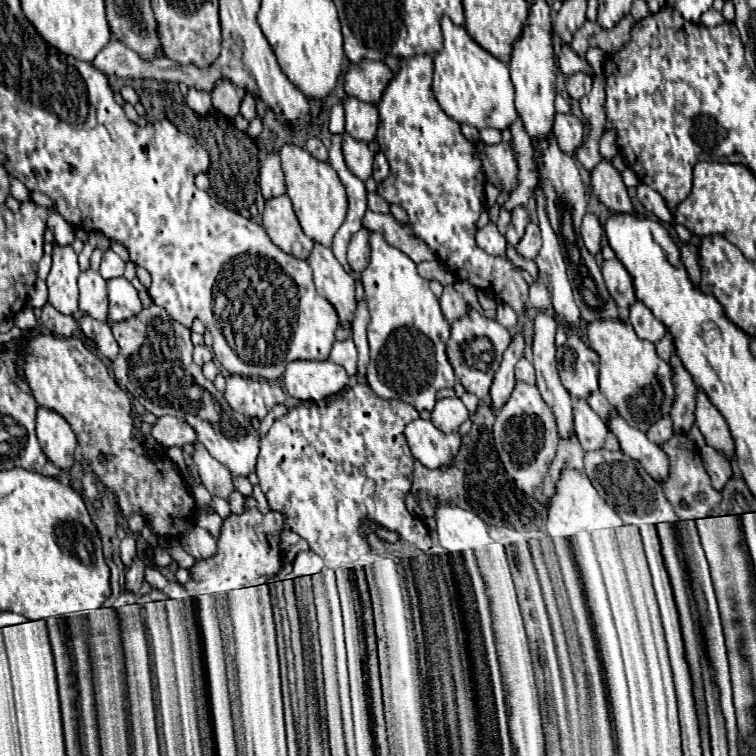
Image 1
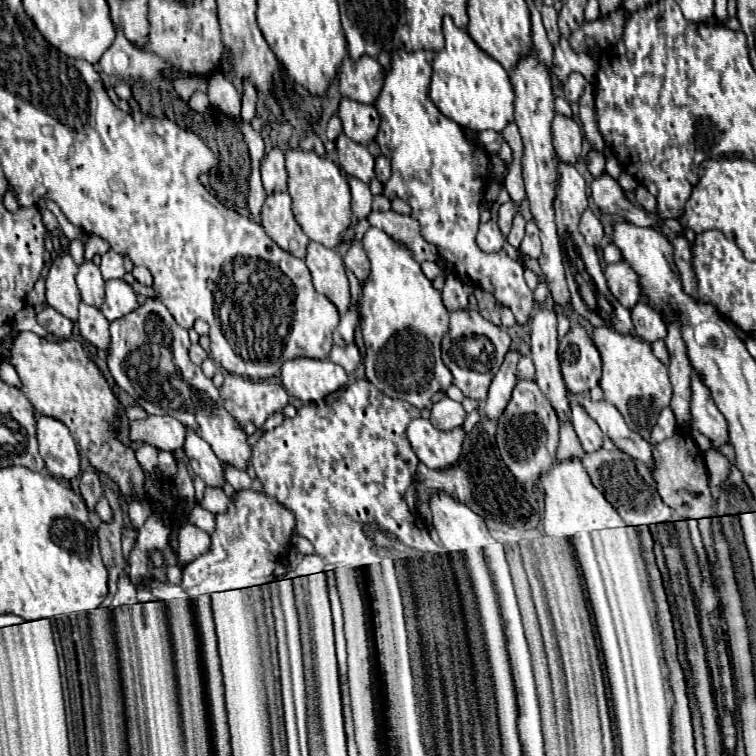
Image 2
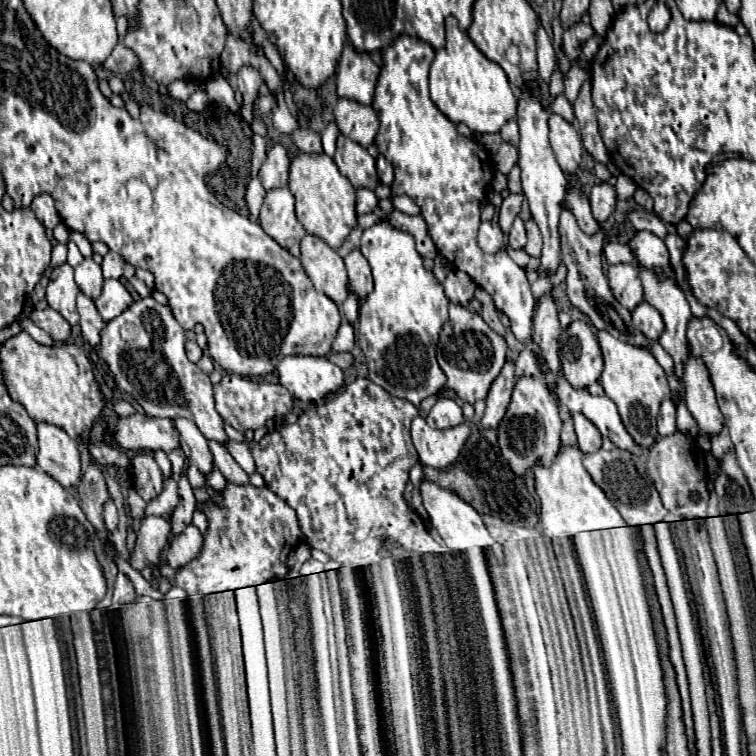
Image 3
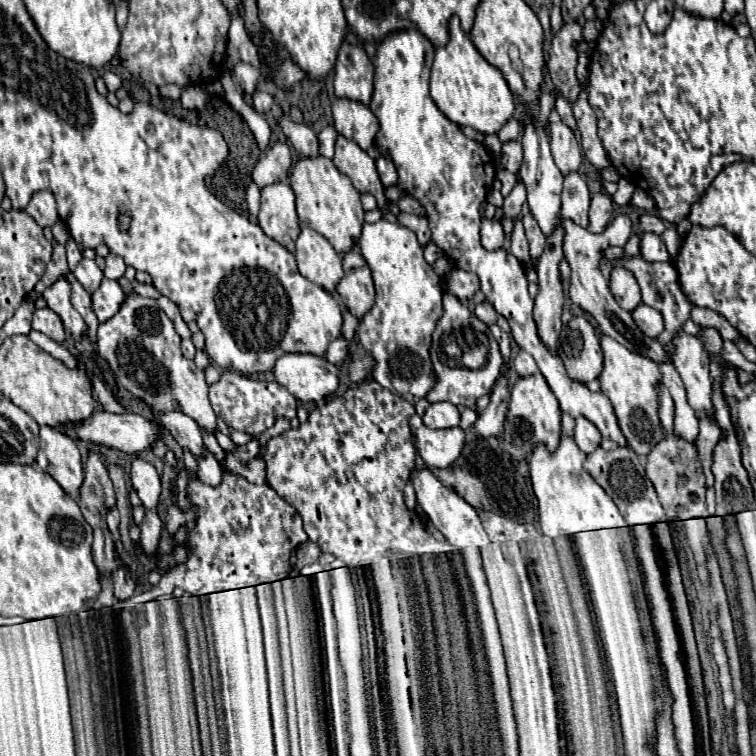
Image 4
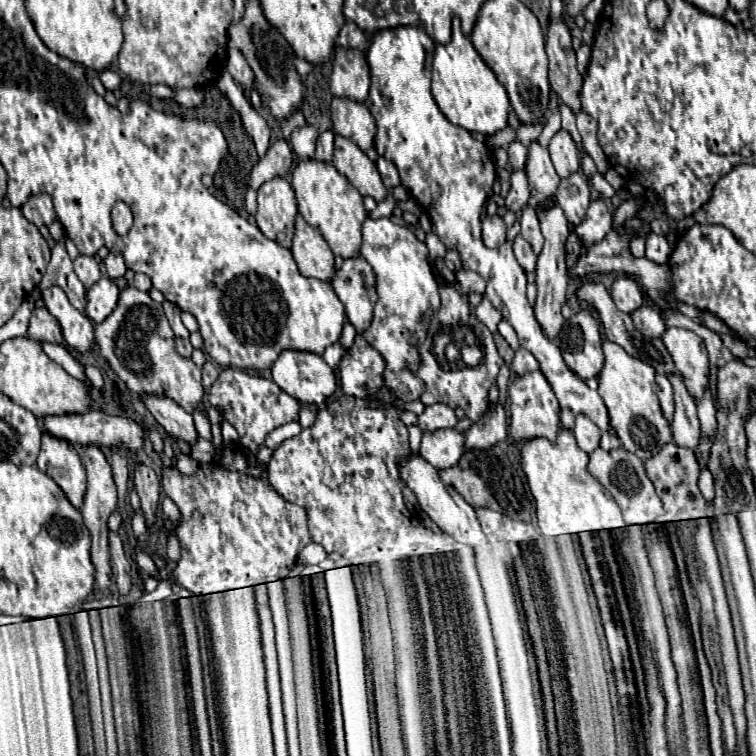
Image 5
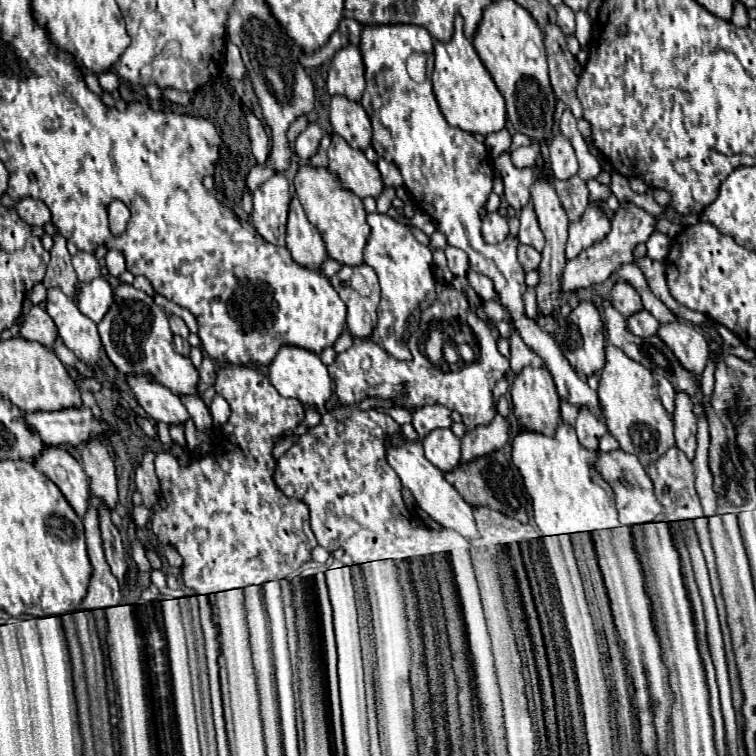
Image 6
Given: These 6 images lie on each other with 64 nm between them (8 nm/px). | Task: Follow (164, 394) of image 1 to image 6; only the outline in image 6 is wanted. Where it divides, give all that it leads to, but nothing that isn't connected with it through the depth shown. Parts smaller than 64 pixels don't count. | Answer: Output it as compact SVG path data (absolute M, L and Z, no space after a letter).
M120 284L114 294L114 304L98 324L98 332L106 356L124 376L152 376L154 382L166 386L176 396L198 394L198 370L190 358L180 356L174 350L168 316L146 292L140 292L130 284Z

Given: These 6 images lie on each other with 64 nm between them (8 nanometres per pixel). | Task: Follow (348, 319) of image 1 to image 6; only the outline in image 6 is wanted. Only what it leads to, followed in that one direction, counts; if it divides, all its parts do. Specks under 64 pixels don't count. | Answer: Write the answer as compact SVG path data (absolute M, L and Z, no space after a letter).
M292 198L292 208L288 216L288 240L286 240L288 250L292 252L292 258L310 270L320 272L322 264L328 260L326 246L322 242L322 236L318 228L314 228L308 218L304 216L302 204Z

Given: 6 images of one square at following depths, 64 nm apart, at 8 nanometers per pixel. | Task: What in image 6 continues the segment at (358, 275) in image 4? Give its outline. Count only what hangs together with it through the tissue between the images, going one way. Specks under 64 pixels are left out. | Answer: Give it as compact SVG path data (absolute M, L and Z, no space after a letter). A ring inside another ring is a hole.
M368 264L360 266L342 266L332 278L330 278L334 290L344 300L348 308L348 330L354 338L368 338L372 334L372 328L376 326L376 308L380 302L380 286L376 272ZM360 274L368 286L368 296L360 294L352 286L352 276Z

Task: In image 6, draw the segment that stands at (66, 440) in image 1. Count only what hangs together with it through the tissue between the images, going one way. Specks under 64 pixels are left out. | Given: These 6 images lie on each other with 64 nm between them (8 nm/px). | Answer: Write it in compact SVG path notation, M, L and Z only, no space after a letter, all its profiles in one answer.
M46 446L38 458L38 466L62 490L74 512L84 516L84 508L88 508L88 478L80 462L64 448Z

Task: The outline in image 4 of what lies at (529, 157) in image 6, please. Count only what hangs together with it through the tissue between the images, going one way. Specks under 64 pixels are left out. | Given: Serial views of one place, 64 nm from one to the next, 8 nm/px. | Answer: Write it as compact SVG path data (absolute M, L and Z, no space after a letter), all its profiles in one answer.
M504 142L500 154L502 154L502 156L500 156L502 168L516 174L518 168L520 168L520 160L522 160L522 148L520 148L520 142Z

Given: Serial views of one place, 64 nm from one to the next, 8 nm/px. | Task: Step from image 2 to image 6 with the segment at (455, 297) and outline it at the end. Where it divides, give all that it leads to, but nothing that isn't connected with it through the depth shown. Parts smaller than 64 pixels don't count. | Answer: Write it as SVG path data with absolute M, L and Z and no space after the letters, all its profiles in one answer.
M468 270L466 278L468 278L468 284L476 290L476 294L478 294L482 300L496 300L496 292L494 292L494 288L492 288L492 280L488 280L486 276L480 276L480 274L474 272L474 270Z

